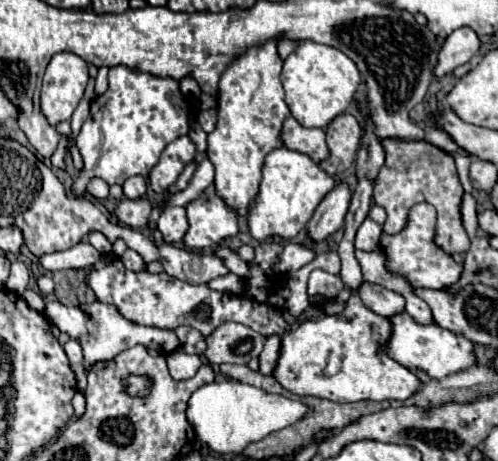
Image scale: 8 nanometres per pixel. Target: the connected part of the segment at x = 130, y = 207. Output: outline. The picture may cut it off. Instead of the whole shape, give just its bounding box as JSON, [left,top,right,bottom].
[115,198,151,230]

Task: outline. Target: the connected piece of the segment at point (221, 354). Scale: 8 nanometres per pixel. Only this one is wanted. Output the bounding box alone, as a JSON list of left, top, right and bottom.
[201,322,265,364]

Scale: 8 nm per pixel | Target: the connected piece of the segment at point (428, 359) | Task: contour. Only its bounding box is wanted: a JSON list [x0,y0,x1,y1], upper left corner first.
[387,310,475,378]

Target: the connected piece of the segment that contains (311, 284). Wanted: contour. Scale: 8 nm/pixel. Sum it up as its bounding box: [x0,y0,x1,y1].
[307,270,345,298]

